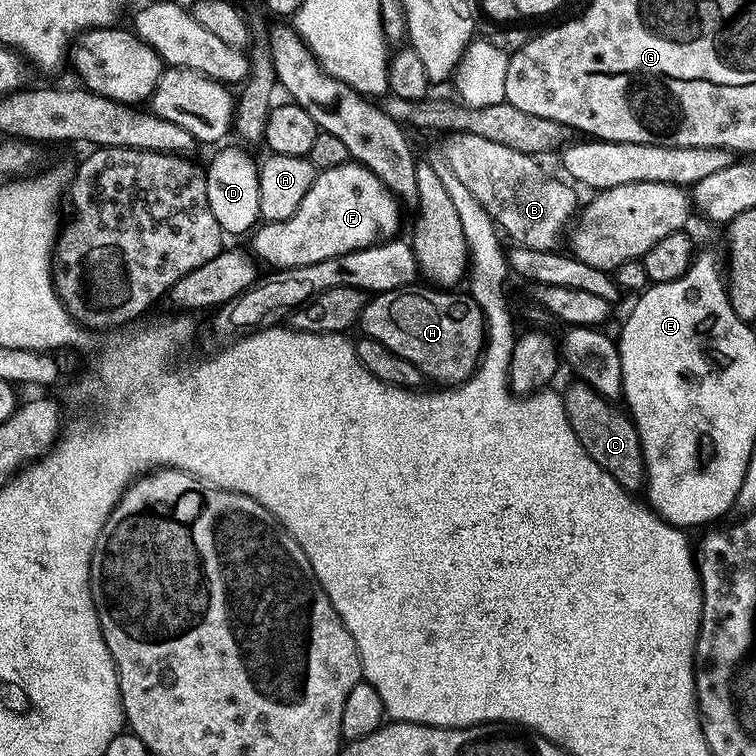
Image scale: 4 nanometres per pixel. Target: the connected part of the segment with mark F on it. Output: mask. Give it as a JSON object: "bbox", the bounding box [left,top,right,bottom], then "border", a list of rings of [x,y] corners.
{"bbox":[250,162,401,268],"border":[[[349,162],[321,168],[314,186],[302,198],[302,206],[290,218],[261,223],[251,233],[250,252],[261,265],[308,268],[395,237],[400,228],[400,208],[401,201],[366,166]]]}

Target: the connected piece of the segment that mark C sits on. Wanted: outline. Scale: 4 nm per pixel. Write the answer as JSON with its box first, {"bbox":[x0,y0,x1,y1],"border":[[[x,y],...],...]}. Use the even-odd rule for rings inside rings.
{"bbox":[563,382,645,493],"border":[[[572,382],[568,389],[563,389],[564,409],[566,418],[570,418],[570,426],[582,442],[582,450],[602,466],[610,478],[618,482],[628,492],[639,493],[645,487],[644,455],[638,438],[638,430],[632,424],[632,418],[627,411],[616,409],[617,405],[595,392],[589,384]]]}

